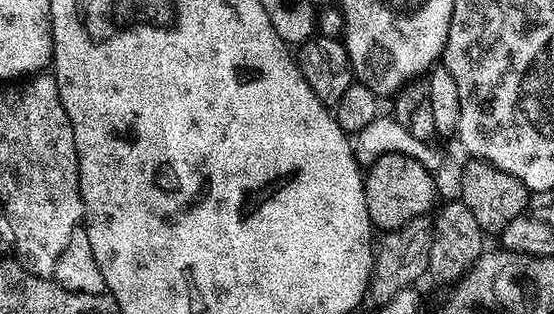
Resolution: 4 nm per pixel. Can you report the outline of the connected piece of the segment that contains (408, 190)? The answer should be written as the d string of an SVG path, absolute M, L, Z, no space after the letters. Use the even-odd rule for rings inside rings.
M385 154L373 164L368 165L364 173L365 201L367 202L367 214L374 229L390 230L407 225L412 219L420 216L428 217L434 211L433 203L437 200L437 184L433 181L434 173L420 164L415 158L403 154Z

